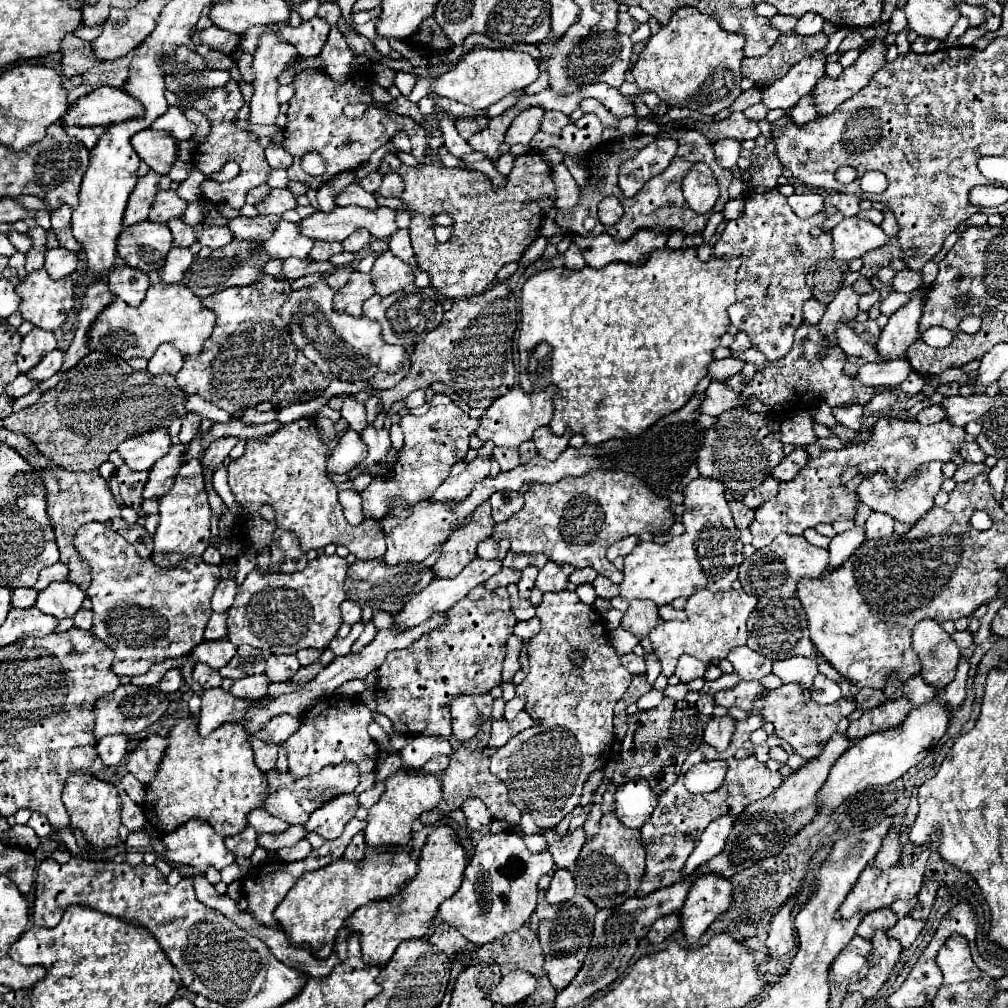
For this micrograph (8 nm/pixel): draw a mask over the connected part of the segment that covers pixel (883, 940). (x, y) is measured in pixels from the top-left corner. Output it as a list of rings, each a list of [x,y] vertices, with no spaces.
[[[883,929],[875,931],[871,943],[873,943],[873,949],[869,955],[869,973],[857,985],[853,985],[853,989],[861,991],[865,999],[871,999],[881,989],[881,985],[887,981],[903,949],[901,943],[897,939],[887,937]]]

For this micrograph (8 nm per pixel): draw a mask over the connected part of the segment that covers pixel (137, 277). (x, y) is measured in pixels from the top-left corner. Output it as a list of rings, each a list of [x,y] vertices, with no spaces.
[[[117,265],[109,273],[109,291],[125,301],[129,307],[137,307],[149,289],[149,279],[145,273],[135,271],[127,265]]]

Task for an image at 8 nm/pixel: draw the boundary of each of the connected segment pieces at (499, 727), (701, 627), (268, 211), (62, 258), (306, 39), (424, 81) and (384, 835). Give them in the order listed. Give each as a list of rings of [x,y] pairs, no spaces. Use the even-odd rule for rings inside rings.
[[[521,711],[513,721],[507,719],[495,719],[491,737],[489,737],[489,747],[501,747],[505,745],[513,735],[521,733],[523,729],[529,729],[533,725],[533,719],[527,715],[527,711]]]
[[[741,589],[729,591],[699,591],[687,599],[687,621],[661,621],[649,631],[653,651],[661,659],[663,675],[671,677],[681,653],[689,653],[705,663],[713,659],[725,659],[731,649],[746,645],[748,640],[747,617],[757,605],[757,597],[747,595]]]
[[[285,187],[285,189],[271,189],[269,195],[255,203],[255,209],[261,213],[261,215],[283,215],[287,209],[295,209],[297,201],[295,201],[295,195]]]
[[[55,247],[49,249],[45,255],[45,269],[49,277],[61,279],[65,275],[71,275],[77,267],[77,253],[65,249],[65,247]]]
[[[321,17],[303,21],[297,27],[291,25],[277,27],[277,37],[295,45],[301,57],[317,57],[327,41],[327,35],[329,35],[329,25]]]
[[[428,76],[419,78],[413,88],[413,103],[418,103],[425,95],[431,94],[431,85],[433,78]]]
[[[399,769],[389,775],[385,781],[385,791],[381,799],[369,809],[367,827],[365,827],[365,843],[369,847],[379,845],[407,845],[411,839],[411,825],[423,813],[441,801],[441,783],[433,773],[425,773],[423,769]]]

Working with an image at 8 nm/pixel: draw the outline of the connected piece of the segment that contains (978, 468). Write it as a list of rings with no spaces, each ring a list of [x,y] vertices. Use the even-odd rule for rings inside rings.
[[[963,463],[963,465],[957,467],[953,479],[957,483],[961,483],[961,481],[967,481],[967,479],[979,475],[979,473],[989,473],[989,467],[985,463]]]

